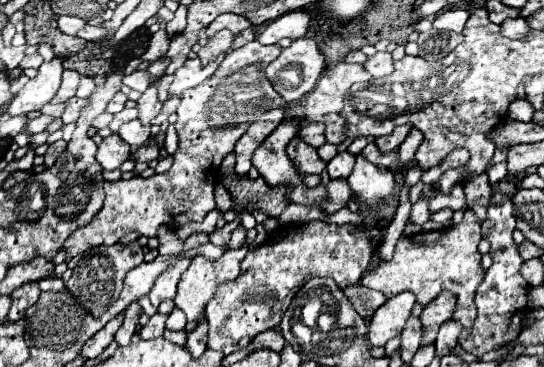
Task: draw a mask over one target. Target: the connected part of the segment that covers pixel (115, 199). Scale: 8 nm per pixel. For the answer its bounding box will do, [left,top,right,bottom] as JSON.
[63,41,281,259]

